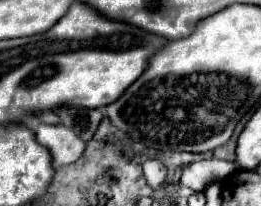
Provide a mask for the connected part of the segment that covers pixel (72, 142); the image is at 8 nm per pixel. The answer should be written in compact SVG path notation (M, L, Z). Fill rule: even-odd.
M39 124L35 134L37 134L37 140L51 150L55 168L73 164L85 150L85 142L73 130L65 126Z

